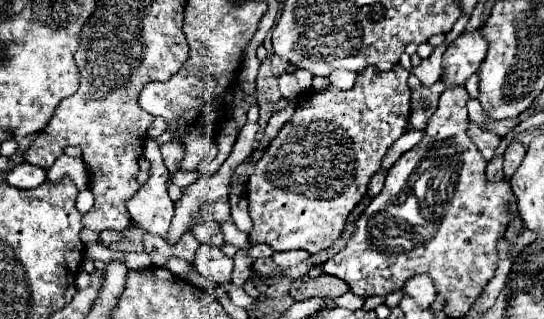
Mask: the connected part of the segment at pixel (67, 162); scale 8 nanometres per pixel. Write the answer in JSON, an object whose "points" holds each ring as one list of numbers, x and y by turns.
{"points":[[62,155,56,159,56,163,48,169,48,181,58,183,62,177,70,177,76,183,78,191,84,191,88,187,88,171,80,157]]}

